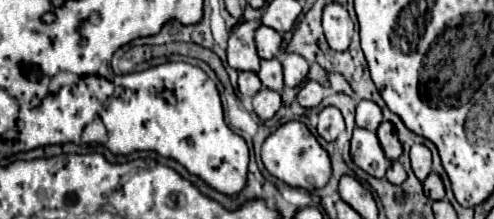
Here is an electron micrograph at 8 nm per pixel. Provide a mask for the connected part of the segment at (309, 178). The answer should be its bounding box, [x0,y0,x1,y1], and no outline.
[262,120,332,190]

